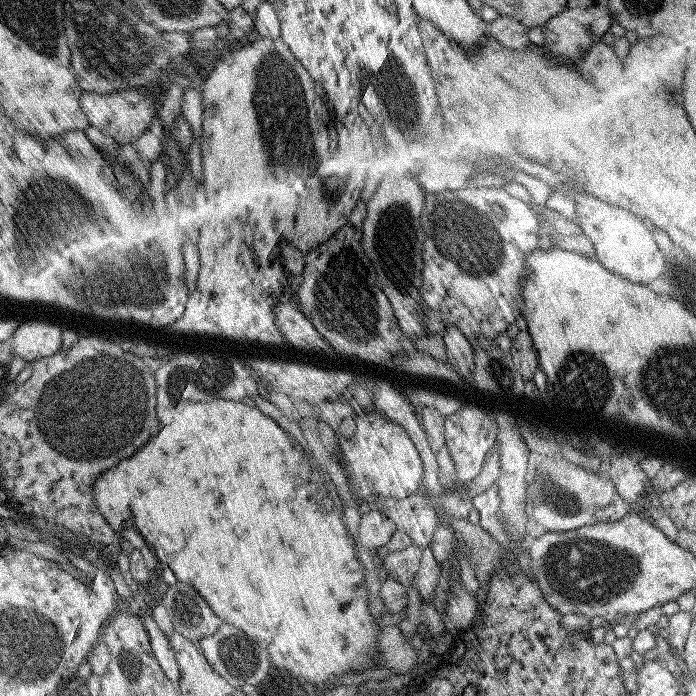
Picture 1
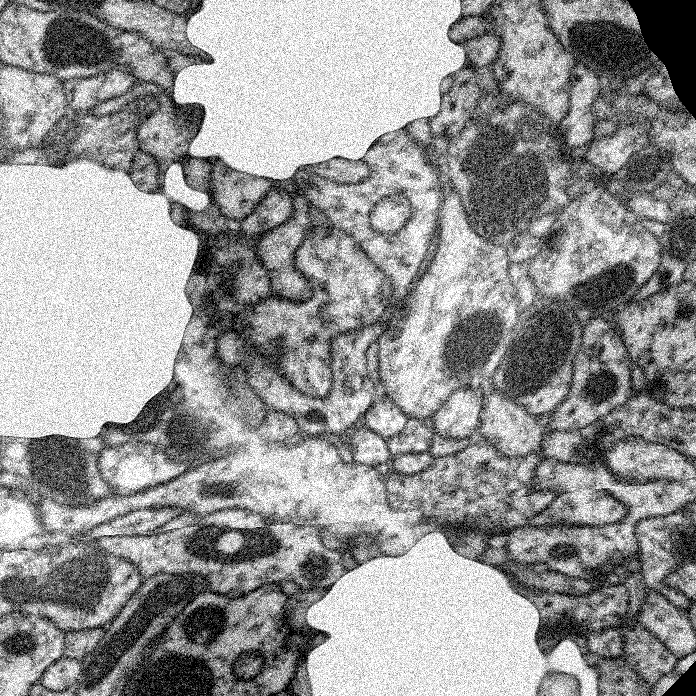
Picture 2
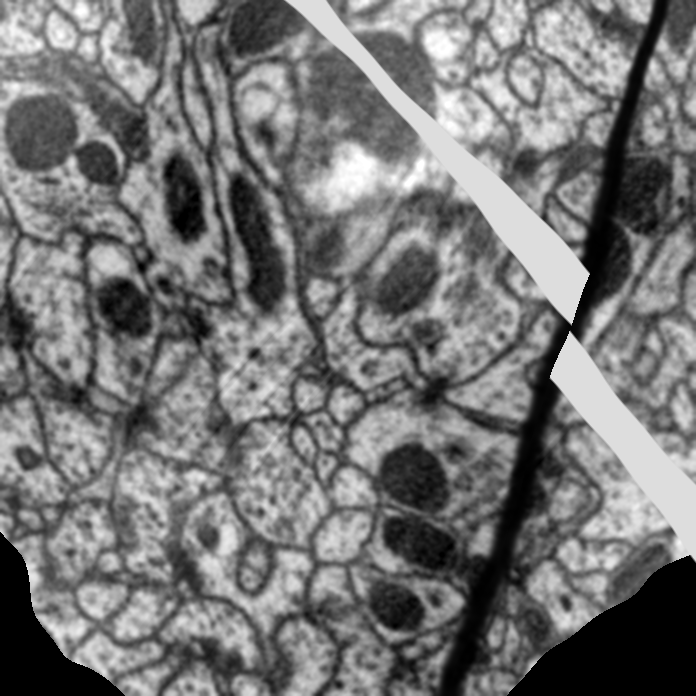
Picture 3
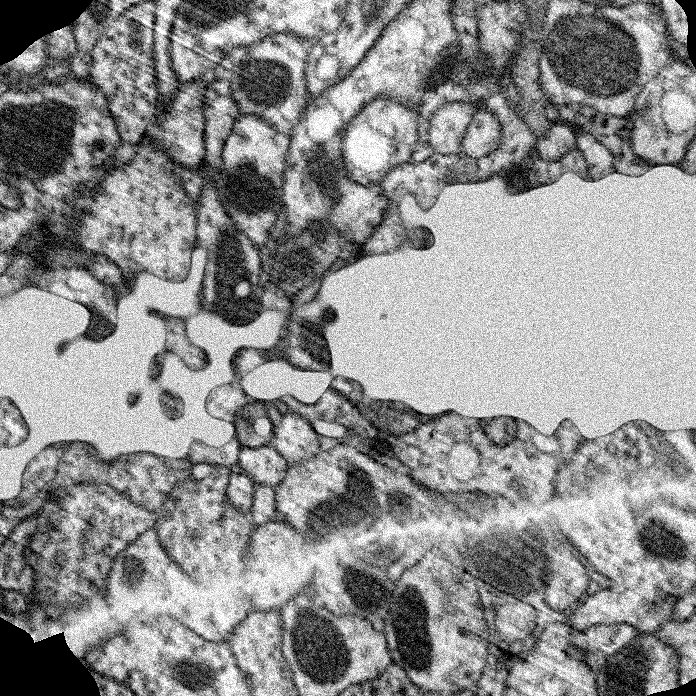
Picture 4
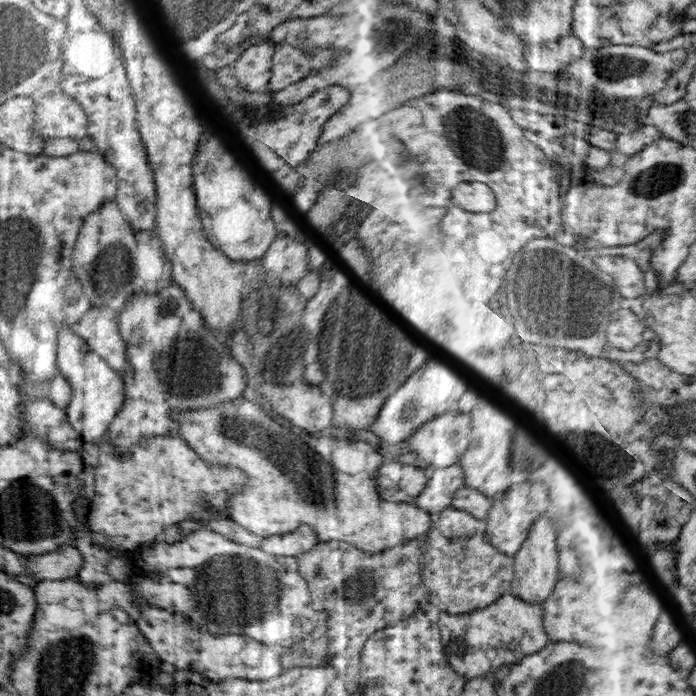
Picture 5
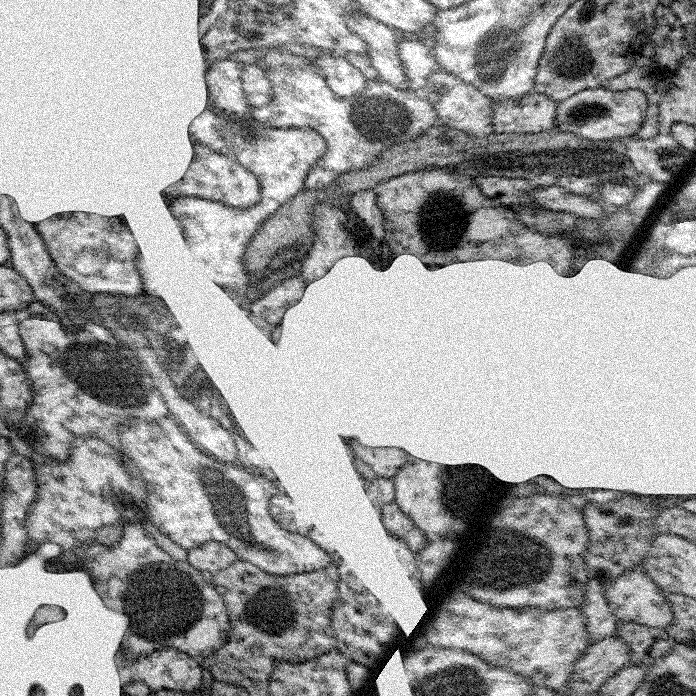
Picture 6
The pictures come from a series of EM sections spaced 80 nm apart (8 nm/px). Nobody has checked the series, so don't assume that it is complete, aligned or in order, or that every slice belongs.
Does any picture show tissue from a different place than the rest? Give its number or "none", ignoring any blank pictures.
1

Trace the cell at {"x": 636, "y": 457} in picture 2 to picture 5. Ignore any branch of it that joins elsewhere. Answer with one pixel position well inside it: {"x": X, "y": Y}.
{"x": 561, "y": 694}

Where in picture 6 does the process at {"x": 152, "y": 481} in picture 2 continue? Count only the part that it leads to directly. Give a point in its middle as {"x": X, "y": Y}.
{"x": 97, "y": 378}

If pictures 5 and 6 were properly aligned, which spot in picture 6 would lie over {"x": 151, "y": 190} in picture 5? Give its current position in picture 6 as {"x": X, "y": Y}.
{"x": 4, "y": 234}

